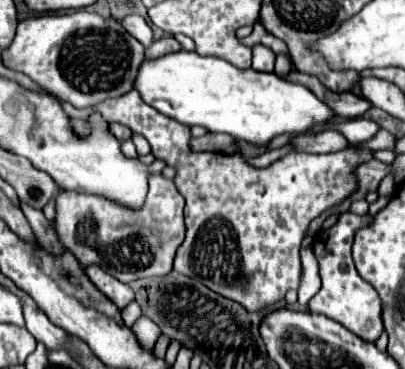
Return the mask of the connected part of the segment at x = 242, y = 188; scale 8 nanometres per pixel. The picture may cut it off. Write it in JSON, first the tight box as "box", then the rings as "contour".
{"box":[63,90,373,312],"contour":[[[137,90],[93,108],[77,110],[65,102],[63,108],[81,120],[99,110],[107,122],[119,122],[145,136],[151,144],[151,154],[177,168],[175,184],[187,202],[187,236],[177,250],[175,270],[243,304],[249,312],[259,312],[283,300],[289,290],[299,288],[299,274],[303,274],[299,248],[309,222],[347,198],[355,188],[353,168],[373,158],[371,152],[355,152],[353,148],[335,154],[291,152],[267,168],[253,168],[239,154],[191,152],[189,126],[145,104]]]}

